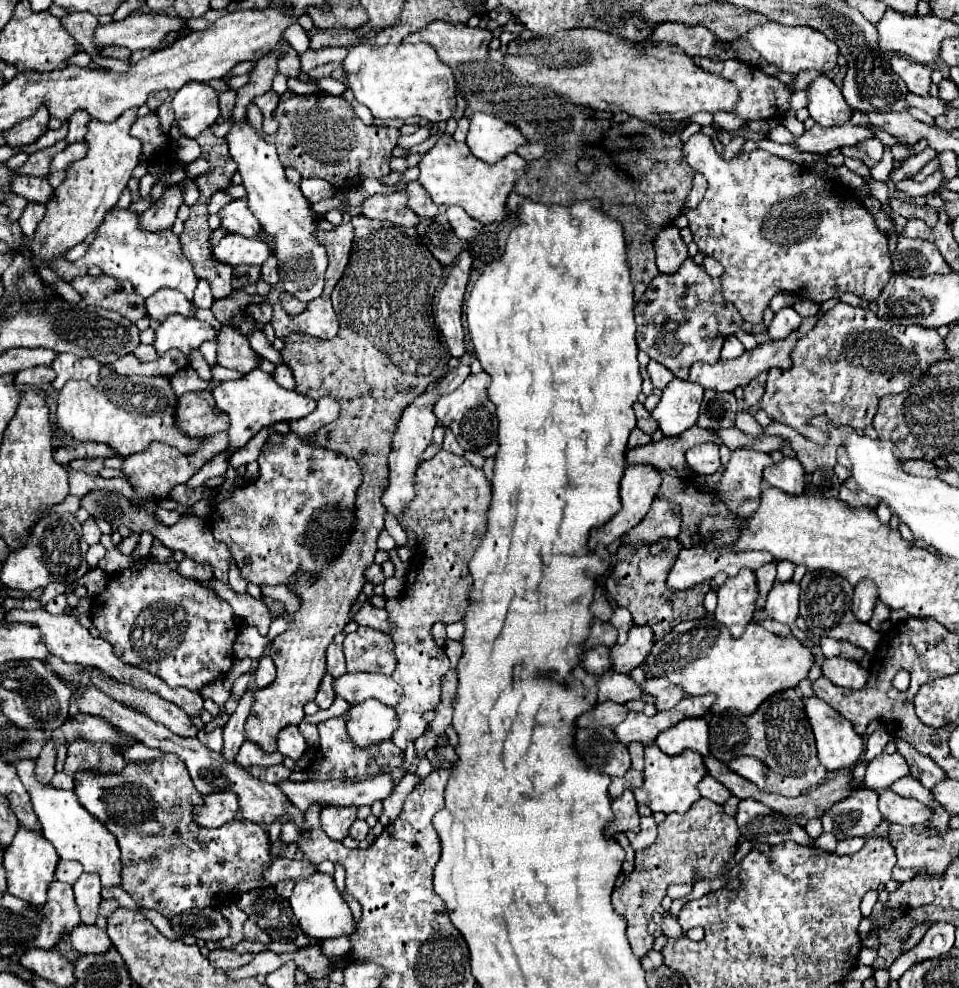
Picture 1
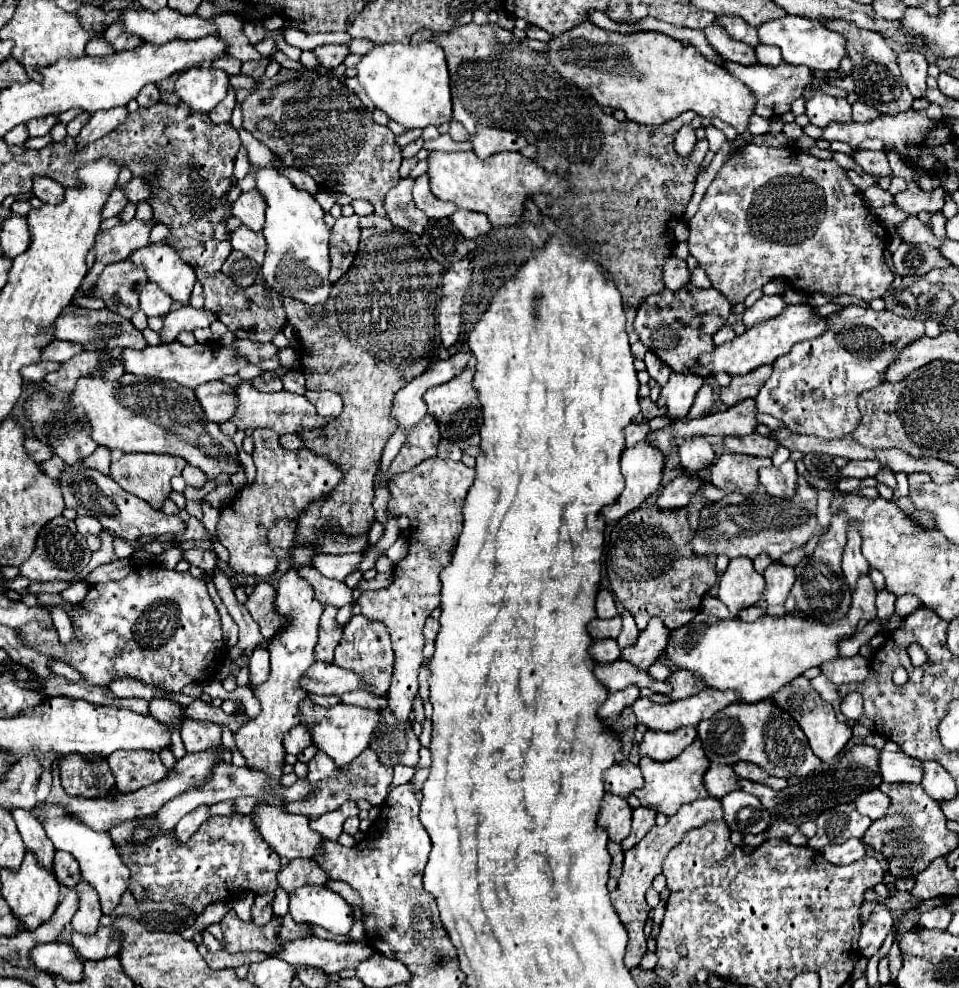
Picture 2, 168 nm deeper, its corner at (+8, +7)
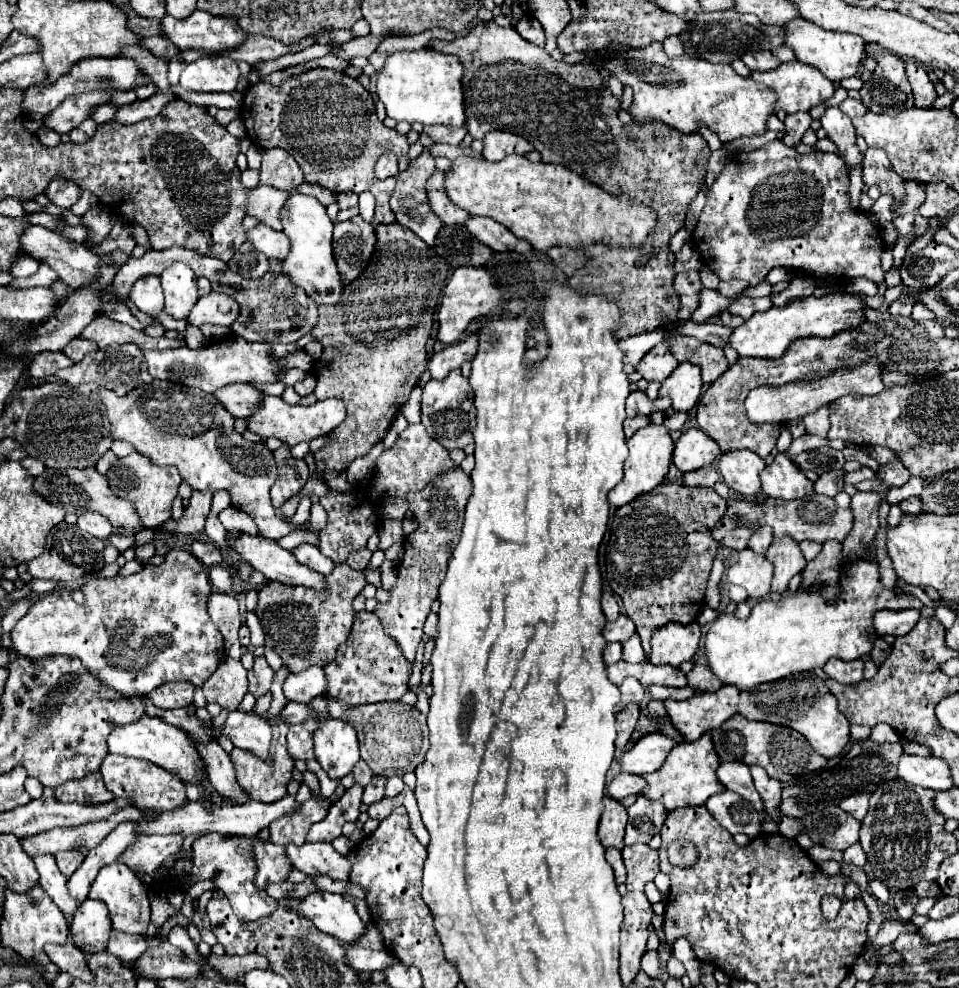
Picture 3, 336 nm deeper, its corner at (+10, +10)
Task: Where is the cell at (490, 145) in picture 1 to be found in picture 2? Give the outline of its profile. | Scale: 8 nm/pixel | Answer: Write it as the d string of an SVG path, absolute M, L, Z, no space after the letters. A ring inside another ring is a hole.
M478 127L476 135L474 135L474 153L480 159L486 159L494 153L502 153L502 151L520 151L524 149L528 143L522 135L512 133L512 131L502 131L502 129L494 129L494 127Z

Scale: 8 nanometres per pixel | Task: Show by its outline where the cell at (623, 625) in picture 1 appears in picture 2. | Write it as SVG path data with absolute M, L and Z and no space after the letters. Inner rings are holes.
M628 611L622 613L622 619L624 619L624 629L616 641L618 641L620 649L626 649L626 647L632 647L636 643L636 637L640 631L638 631L638 627L636 627L636 623Z

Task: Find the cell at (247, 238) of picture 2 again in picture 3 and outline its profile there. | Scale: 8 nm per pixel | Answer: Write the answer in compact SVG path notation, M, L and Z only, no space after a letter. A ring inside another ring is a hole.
M258 224L256 228L246 232L246 240L270 260L282 260L288 254L288 242L282 232L276 232L268 226Z

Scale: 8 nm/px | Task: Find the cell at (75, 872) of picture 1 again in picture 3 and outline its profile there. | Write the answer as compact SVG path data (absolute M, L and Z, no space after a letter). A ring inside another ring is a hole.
M66 850L66 852L58 852L54 858L56 858L56 864L58 864L60 872L66 878L70 878L74 874L74 870L82 864L84 854L78 854L78 850Z

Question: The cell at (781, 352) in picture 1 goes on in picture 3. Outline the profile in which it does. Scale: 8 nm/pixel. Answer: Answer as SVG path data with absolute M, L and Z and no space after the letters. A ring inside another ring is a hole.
M828 294L822 298L794 298L786 306L772 306L768 312L754 314L748 322L736 328L730 336L730 346L738 352L738 356L754 356L754 358L782 358L790 342L796 338L832 338L842 330L850 330L864 320L862 314L864 302L852 294Z

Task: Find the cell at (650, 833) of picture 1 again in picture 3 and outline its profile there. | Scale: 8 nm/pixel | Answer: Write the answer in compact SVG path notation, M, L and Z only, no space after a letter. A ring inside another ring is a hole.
M642 794L638 800L628 808L628 826L626 826L626 836L624 844L632 846L636 842L648 844L656 832L660 832L664 820L666 820L666 810L662 810L660 802L650 802Z

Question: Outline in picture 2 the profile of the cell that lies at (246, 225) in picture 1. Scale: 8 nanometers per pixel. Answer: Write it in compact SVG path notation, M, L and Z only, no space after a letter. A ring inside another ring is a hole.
M248 191L248 193L242 193L236 201L234 201L234 207L232 207L232 213L234 217L238 217L246 227L250 227L252 231L262 231L262 225L264 225L264 197L260 197L260 193L254 191Z

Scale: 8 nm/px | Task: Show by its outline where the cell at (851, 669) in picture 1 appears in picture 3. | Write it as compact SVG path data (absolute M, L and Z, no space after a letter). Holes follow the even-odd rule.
M830 658L824 666L824 672L828 678L842 682L842 684L856 684L864 680L864 662L862 660L852 660L852 662L842 662L838 658Z

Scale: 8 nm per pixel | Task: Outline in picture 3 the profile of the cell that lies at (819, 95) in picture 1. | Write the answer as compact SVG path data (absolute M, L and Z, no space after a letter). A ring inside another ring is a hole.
M838 106L826 108L826 112L820 118L820 124L826 130L828 138L842 152L842 158L844 158L846 166L850 166L850 164L862 164L862 154L860 154L860 150L854 144L856 134L854 134L852 120Z

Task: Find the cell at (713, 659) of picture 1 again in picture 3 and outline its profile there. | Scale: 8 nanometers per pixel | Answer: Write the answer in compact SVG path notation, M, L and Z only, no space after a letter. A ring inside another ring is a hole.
M870 560L844 562L840 584L842 594L834 602L822 602L818 594L798 592L782 598L782 602L758 602L748 620L738 620L732 614L720 616L720 620L710 624L704 638L708 668L722 680L722 684L732 684L740 690L752 692L760 684L774 682L796 672L822 668L830 658L862 658L872 650L872 616L876 610L922 606L922 602L910 594L898 598L894 590L884 588L878 578L878 564Z

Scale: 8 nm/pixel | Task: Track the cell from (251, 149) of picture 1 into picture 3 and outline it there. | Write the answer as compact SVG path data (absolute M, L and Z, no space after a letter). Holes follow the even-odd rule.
M294 192L280 210L282 232L290 240L290 252L282 260L282 274L286 274L294 286L302 288L316 304L338 304L340 298L340 278L336 262L332 256L332 220L326 208L312 196Z

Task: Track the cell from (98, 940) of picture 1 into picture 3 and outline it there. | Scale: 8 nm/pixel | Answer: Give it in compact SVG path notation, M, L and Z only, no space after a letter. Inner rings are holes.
M114 930L110 932L110 940L106 946L106 952L114 954L116 958L122 958L122 962L132 964L134 958L140 958L140 954L148 948L146 940L138 934L126 934L122 930Z

